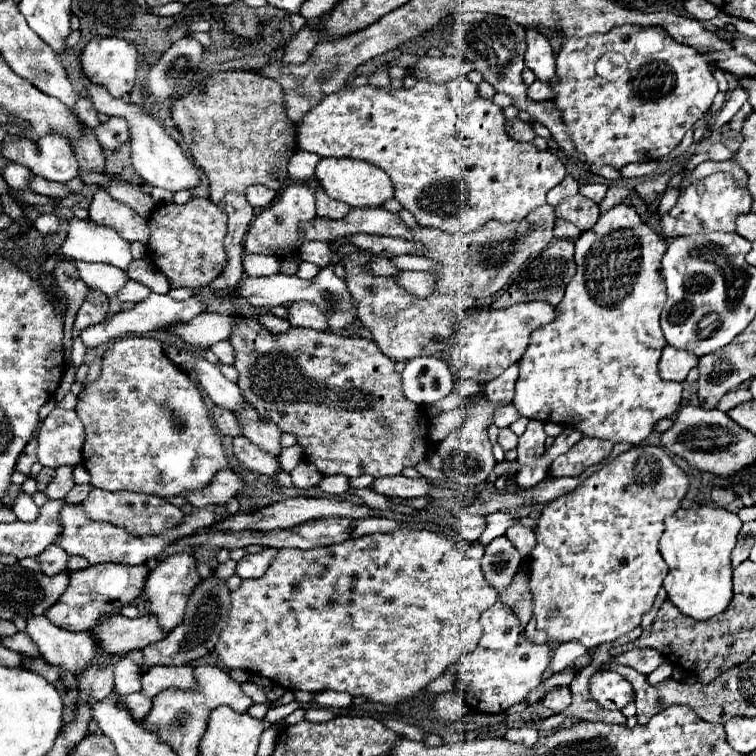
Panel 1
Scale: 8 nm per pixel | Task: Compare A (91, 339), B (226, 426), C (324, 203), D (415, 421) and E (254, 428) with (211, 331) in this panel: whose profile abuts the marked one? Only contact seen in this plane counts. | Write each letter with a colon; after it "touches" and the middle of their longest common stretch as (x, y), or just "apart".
A: touches (184, 321)
B: apart
C: apart
D: touches (233, 328)
E: apart

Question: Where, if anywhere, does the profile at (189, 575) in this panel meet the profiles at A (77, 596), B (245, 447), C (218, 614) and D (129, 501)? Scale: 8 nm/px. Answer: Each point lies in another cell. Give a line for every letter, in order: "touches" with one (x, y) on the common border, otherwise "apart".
A: touches (146, 578)
B: apart
C: touches (185, 607)
D: apart

